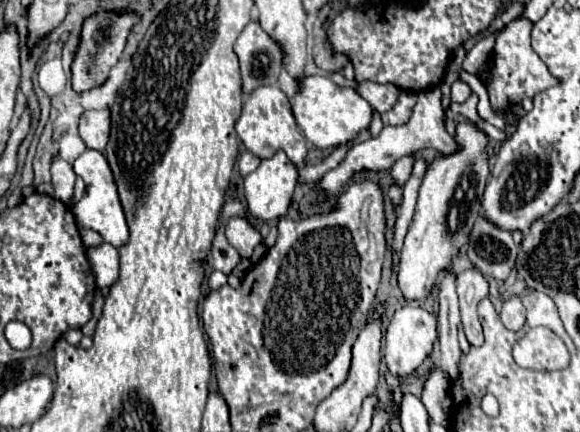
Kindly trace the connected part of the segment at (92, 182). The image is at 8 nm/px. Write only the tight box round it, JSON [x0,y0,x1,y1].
[72,150,128,248]

